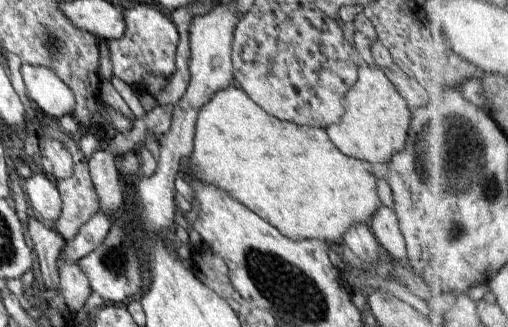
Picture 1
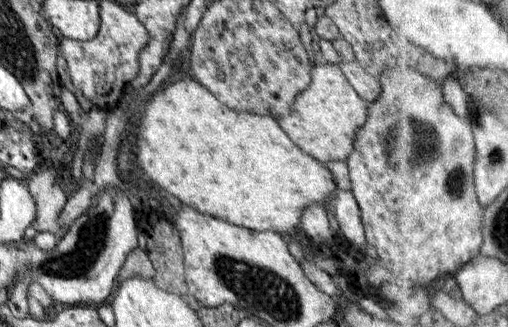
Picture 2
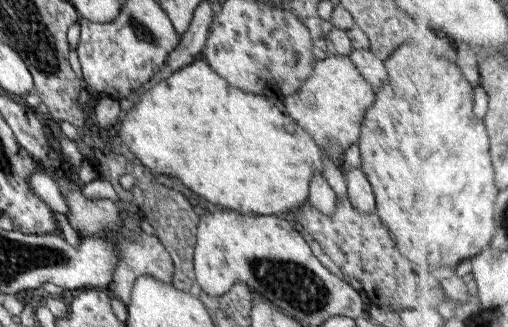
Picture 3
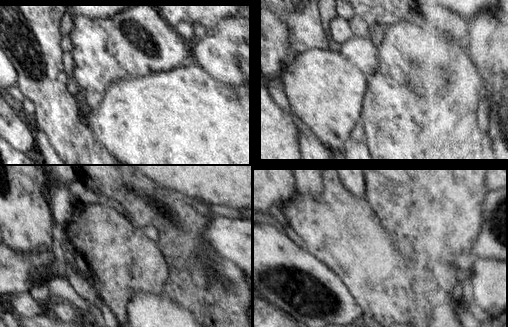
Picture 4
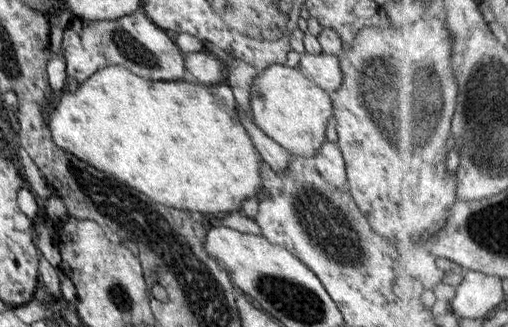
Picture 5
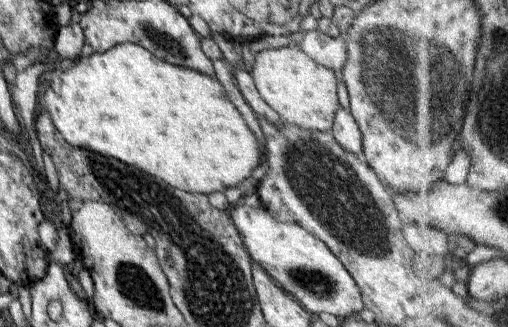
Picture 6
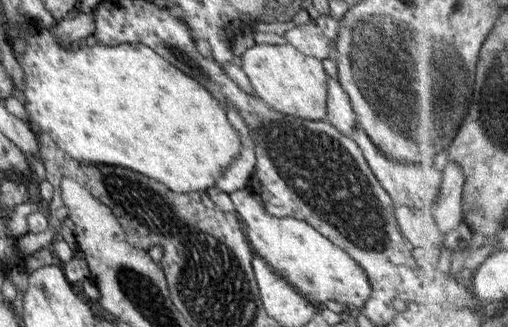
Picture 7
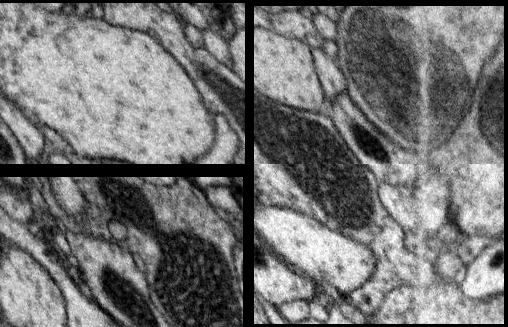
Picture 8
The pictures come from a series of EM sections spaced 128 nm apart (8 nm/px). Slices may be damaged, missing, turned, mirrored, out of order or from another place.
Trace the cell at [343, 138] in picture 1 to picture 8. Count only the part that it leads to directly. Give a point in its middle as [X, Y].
[278, 67]

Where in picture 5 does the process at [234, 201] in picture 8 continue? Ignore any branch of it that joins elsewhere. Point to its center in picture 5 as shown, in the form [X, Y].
[271, 277]

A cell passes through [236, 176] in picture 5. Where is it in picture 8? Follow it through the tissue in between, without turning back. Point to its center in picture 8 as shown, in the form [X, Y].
[113, 93]

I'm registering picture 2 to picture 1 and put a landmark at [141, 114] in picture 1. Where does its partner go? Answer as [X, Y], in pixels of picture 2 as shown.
[108, 117]

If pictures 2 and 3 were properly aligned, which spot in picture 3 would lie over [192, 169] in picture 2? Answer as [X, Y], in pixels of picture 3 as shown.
[211, 161]

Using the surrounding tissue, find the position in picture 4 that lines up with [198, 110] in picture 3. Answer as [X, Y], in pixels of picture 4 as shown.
[193, 115]

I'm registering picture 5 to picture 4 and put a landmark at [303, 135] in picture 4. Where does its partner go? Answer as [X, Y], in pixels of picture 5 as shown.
[278, 155]

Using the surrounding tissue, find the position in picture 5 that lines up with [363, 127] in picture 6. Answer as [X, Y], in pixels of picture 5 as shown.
[345, 143]

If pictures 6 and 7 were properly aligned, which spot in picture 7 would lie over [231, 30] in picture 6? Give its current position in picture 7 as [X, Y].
[231, 31]

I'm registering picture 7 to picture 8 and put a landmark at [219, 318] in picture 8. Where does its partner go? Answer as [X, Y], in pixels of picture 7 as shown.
[236, 318]

